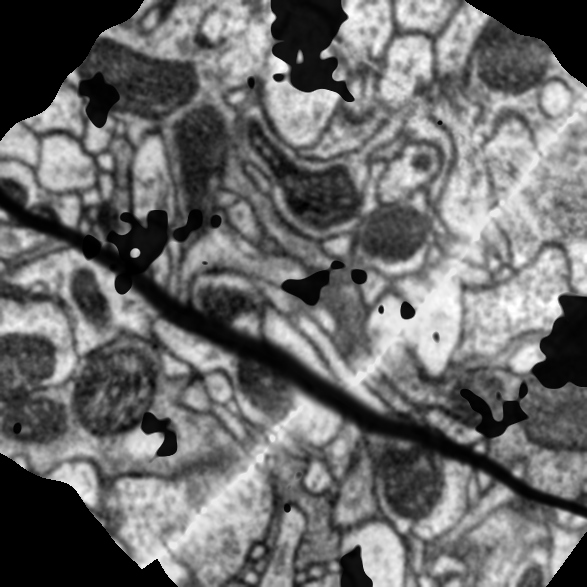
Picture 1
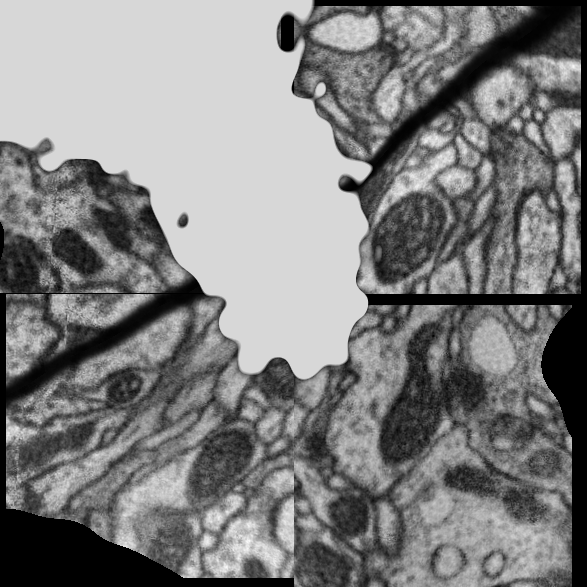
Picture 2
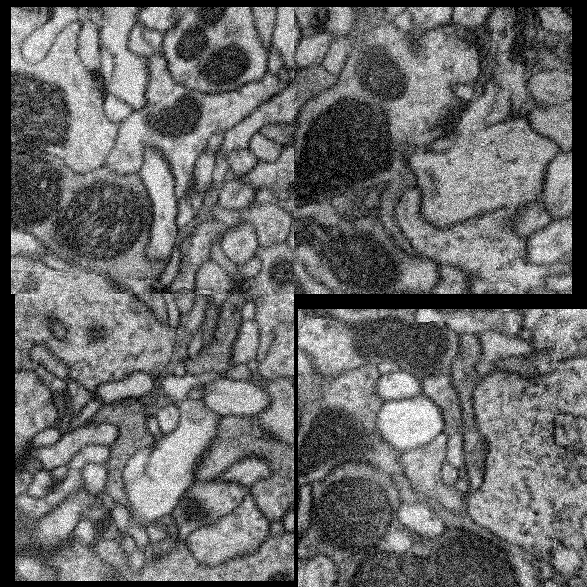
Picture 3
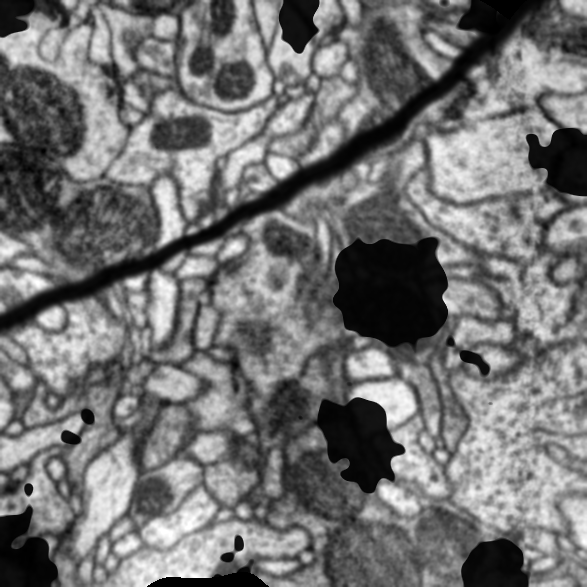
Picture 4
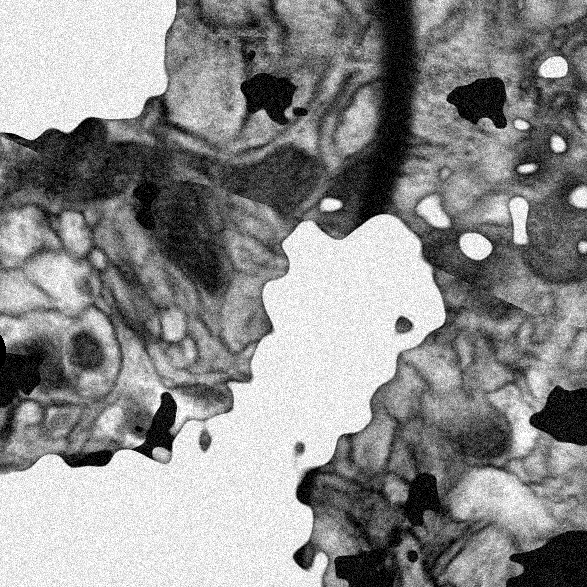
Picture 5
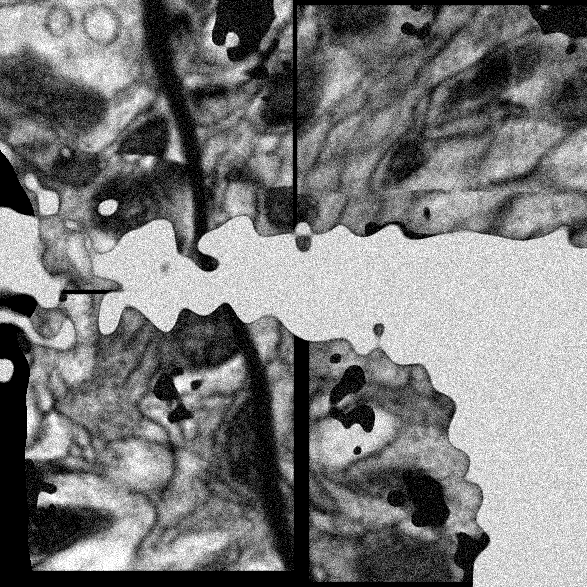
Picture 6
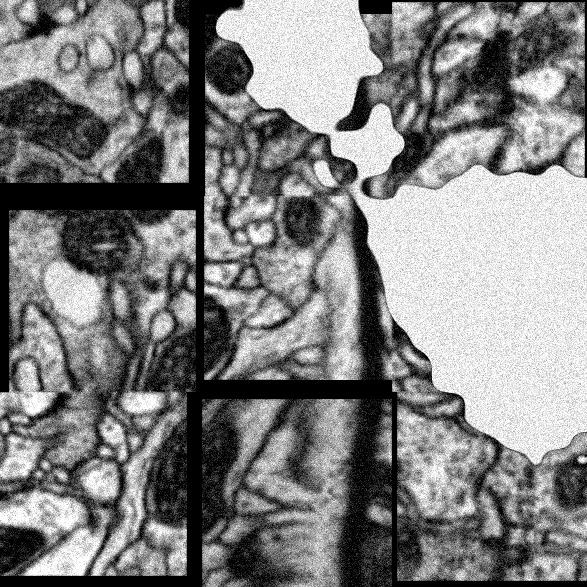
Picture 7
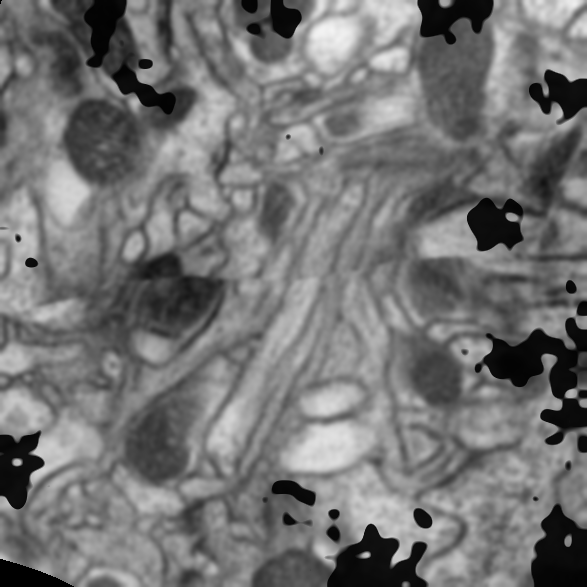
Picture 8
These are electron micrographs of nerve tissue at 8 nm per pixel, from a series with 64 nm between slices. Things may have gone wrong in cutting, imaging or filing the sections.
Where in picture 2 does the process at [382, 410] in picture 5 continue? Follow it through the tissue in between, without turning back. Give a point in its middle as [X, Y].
[455, 181]

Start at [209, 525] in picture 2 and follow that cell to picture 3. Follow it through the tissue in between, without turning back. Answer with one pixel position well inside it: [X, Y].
[312, 52]

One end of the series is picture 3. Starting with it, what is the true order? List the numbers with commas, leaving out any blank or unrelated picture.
3, 4, 5, 1, 8, 7, 6, 2

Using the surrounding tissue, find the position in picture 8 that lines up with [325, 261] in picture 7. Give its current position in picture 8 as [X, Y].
[278, 245]

